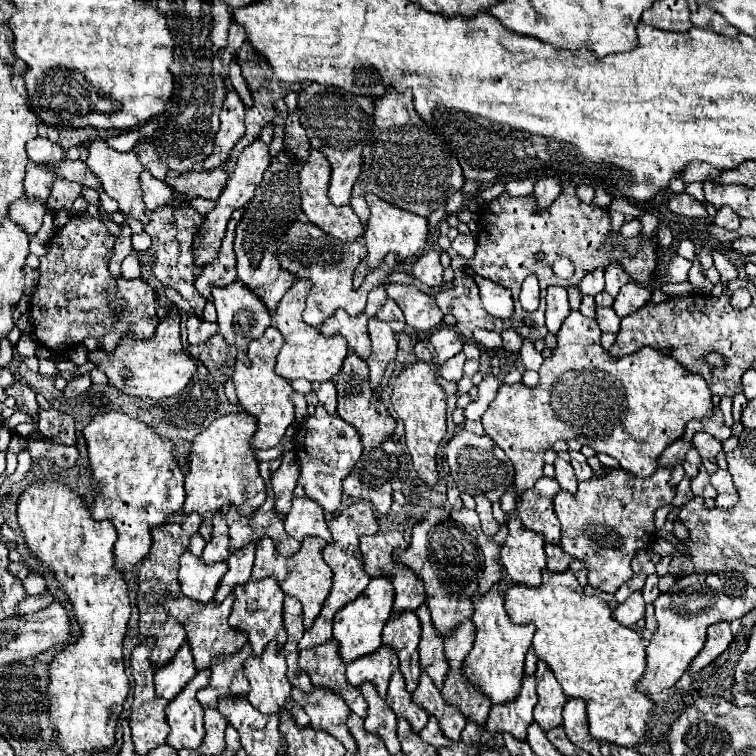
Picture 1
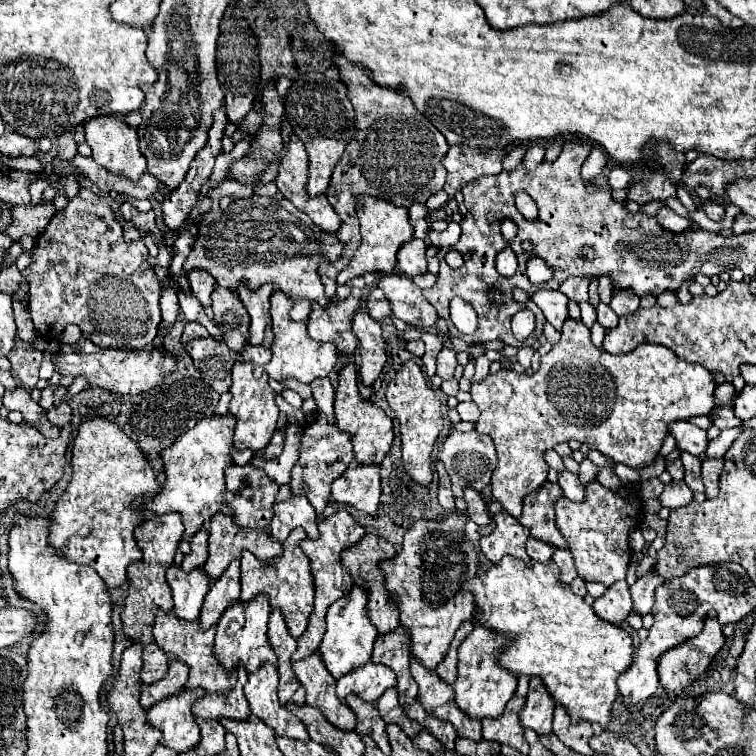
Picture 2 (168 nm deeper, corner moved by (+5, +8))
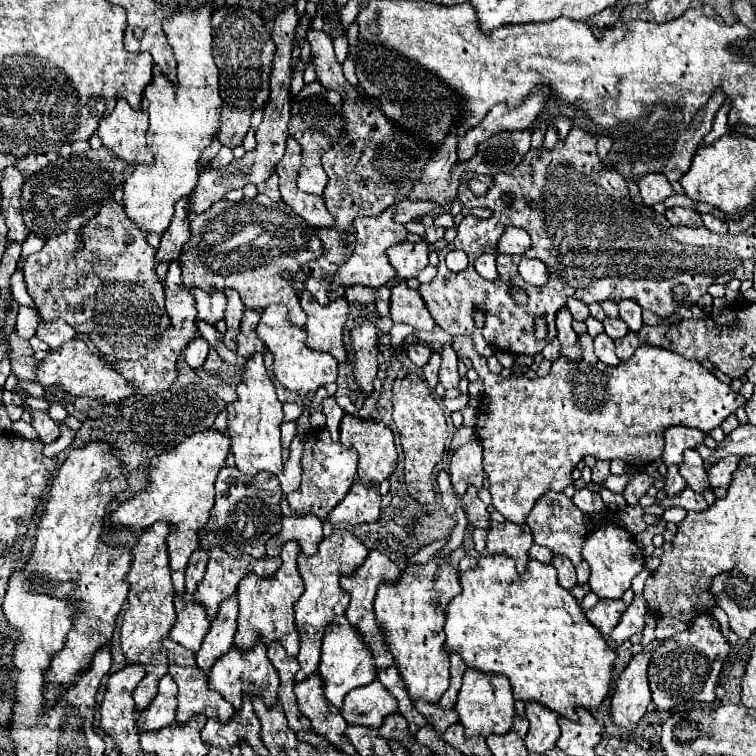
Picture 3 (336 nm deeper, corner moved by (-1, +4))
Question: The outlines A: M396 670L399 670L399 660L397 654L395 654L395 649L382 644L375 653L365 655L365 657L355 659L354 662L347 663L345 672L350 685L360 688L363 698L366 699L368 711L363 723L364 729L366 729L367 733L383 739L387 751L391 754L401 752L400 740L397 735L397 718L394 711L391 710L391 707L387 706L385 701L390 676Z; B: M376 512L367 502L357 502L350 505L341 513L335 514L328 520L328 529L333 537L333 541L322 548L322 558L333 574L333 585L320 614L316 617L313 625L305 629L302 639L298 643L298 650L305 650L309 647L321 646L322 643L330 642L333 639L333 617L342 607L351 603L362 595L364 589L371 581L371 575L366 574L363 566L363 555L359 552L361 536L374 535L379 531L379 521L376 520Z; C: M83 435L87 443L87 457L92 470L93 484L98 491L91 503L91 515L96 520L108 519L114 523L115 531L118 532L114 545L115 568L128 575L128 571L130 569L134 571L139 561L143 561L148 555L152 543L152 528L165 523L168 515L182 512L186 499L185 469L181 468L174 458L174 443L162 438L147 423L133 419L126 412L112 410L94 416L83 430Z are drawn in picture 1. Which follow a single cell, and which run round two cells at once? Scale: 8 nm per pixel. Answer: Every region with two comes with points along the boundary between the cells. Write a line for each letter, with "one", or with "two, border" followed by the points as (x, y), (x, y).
A: two, border (358, 687), (363, 682), (370, 681), (377, 692), (384, 698)
B: one
C: one

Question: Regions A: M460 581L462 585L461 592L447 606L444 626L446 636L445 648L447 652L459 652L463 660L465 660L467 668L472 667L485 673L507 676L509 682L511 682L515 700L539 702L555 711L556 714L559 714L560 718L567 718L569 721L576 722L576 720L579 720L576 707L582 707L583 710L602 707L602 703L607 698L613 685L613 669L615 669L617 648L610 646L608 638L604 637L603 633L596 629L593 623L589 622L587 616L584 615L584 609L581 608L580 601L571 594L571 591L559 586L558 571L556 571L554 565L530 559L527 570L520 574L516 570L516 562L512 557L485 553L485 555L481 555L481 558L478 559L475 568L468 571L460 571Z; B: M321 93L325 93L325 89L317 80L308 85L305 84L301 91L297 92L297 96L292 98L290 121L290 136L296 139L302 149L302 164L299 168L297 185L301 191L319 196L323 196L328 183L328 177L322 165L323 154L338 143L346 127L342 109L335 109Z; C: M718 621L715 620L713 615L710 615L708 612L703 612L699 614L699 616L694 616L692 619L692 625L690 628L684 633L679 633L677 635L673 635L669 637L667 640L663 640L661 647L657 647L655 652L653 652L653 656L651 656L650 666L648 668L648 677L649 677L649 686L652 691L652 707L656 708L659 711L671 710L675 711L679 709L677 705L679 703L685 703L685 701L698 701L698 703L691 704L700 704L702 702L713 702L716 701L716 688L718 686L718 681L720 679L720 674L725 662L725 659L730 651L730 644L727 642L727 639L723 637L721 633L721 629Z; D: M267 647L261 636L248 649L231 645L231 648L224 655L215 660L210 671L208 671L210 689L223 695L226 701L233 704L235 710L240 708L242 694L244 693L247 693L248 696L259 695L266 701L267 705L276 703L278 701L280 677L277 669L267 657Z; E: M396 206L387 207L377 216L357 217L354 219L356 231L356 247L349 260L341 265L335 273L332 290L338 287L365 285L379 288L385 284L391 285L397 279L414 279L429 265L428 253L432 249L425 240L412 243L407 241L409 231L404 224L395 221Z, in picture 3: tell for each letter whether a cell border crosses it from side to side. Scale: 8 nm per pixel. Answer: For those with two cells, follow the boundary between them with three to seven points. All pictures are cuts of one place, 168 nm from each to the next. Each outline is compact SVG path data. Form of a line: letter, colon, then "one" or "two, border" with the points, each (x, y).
A: one
B: one
C: one
D: one
E: two, border (406, 241), (393, 244), (386, 251), (386, 256), (394, 268), (397, 278)

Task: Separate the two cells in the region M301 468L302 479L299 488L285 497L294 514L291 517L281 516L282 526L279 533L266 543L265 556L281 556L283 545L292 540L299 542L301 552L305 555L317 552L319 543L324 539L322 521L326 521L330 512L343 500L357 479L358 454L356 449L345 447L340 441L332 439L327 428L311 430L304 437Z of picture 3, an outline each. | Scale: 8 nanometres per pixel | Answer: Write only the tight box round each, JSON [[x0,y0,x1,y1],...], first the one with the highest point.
[[285,428,358,521],[265,514,324,556]]

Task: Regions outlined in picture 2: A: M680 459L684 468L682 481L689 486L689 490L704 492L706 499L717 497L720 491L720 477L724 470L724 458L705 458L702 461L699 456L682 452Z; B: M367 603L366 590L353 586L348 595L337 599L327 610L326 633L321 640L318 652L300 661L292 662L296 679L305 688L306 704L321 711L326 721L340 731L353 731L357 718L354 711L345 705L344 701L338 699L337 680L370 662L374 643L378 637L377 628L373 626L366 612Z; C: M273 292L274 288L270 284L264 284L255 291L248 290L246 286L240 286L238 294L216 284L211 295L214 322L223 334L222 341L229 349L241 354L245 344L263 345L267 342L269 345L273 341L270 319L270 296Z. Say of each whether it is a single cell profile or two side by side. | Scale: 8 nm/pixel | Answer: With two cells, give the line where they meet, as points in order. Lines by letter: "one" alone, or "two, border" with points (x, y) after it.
A: two, border (702, 461), (700, 464), (700, 476), (704, 485), (704, 491)
B: two, border (319, 652), (322, 663), (336, 680)
C: two, border (238, 294), (238, 299), (249, 317), (247, 343)

